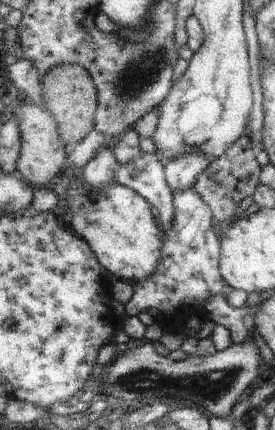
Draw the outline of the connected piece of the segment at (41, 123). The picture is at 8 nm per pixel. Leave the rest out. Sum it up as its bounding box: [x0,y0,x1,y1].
[17,103,69,188]

